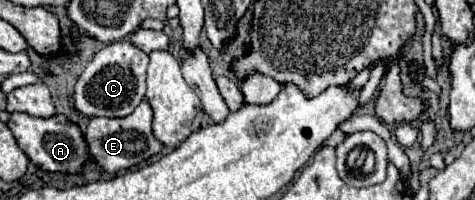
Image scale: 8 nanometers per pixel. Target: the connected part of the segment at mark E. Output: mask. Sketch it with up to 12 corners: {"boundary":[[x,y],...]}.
{"boundary":[[146,99],[126,117],[92,117],[84,137],[108,173],[164,147]]}

